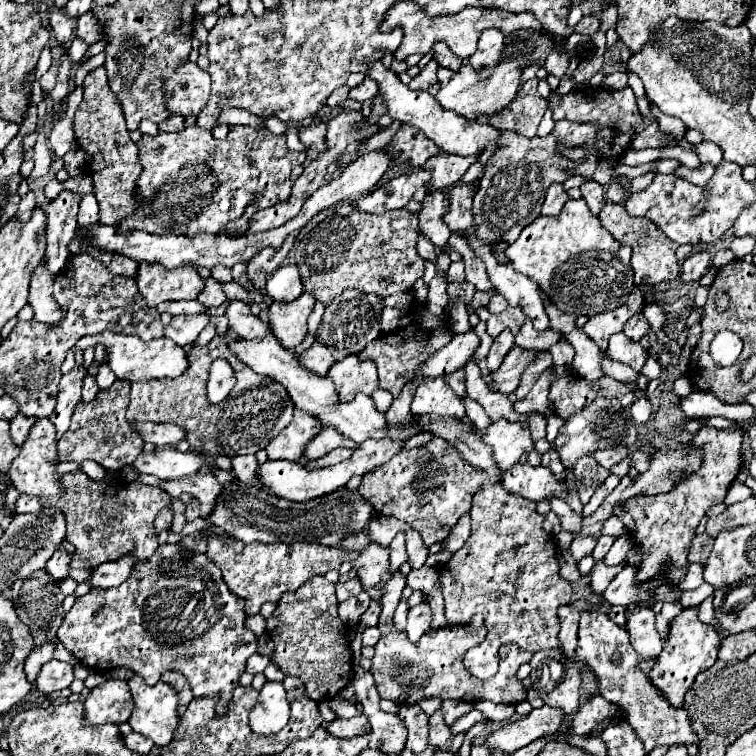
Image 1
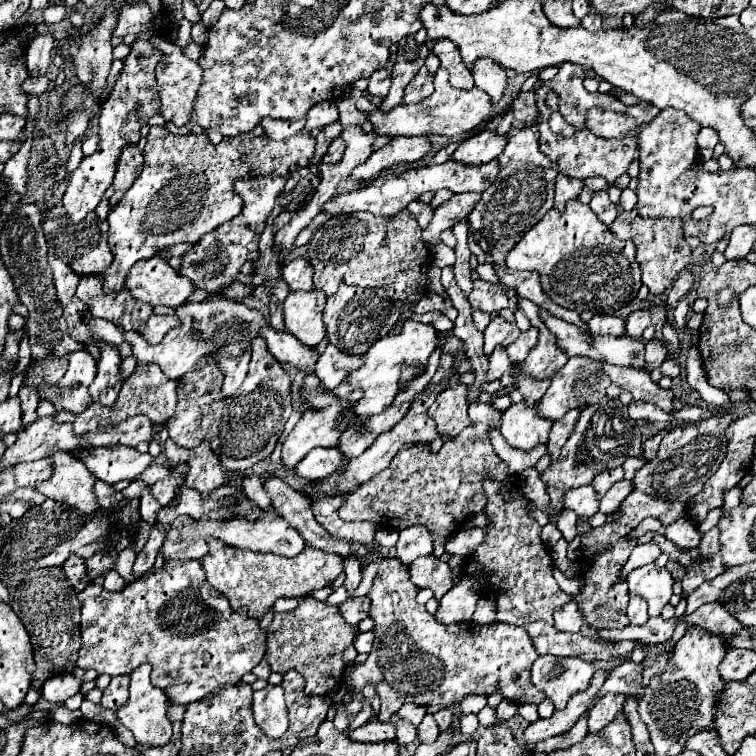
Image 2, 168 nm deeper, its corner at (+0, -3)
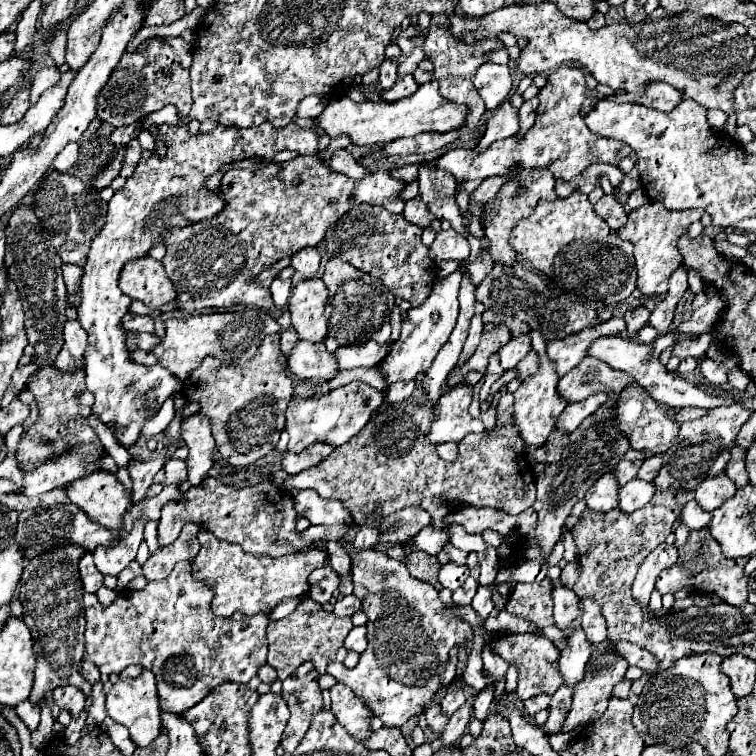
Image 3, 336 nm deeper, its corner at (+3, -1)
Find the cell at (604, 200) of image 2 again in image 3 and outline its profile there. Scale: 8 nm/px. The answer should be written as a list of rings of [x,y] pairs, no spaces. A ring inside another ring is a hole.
[[[604,195],[596,205],[594,205],[596,213],[616,231],[626,223],[626,209],[622,203],[618,203],[612,195]]]

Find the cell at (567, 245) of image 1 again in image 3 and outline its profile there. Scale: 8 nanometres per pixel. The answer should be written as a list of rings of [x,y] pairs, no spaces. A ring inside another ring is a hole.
[[[582,193],[566,199],[540,201],[534,213],[512,229],[508,243],[532,269],[558,285],[564,297],[576,303],[588,303],[588,307],[596,311],[618,305],[636,289],[632,243],[622,241],[618,233],[596,215],[592,203]]]

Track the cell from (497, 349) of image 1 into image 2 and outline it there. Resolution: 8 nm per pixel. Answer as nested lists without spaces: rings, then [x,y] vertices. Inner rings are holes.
[[[503,347],[495,349],[489,357],[489,371],[487,371],[487,383],[501,379],[501,375],[511,367],[511,361],[507,357],[507,351]]]

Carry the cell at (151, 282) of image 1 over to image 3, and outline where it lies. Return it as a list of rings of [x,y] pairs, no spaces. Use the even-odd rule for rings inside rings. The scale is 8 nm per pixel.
[[[152,257],[128,261],[120,273],[120,289],[130,299],[138,299],[152,309],[176,299],[176,289],[168,279],[164,265]]]

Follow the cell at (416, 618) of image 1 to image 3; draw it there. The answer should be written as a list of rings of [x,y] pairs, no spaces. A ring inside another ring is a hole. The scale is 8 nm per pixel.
[[[468,577],[464,581],[464,585],[460,585],[454,593],[452,593],[452,599],[458,607],[464,607],[464,605],[470,605],[472,603],[472,597],[476,595],[476,589],[478,589],[478,579],[476,577]]]

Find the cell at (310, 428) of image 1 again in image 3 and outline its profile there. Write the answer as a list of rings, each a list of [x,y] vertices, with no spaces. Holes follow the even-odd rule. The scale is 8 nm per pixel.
[[[352,381],[340,389],[330,391],[324,397],[312,399],[292,399],[286,409],[286,431],[290,433],[288,451],[296,453],[306,449],[312,443],[328,443],[328,445],[344,445],[370,421],[370,413],[384,401],[384,393],[378,389]]]

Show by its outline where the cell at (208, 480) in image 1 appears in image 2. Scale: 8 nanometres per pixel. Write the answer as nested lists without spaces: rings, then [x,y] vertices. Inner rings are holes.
[[[167,439],[165,449],[171,449],[169,459],[187,461],[191,469],[185,483],[187,487],[193,487],[195,491],[199,491],[203,497],[207,497],[213,489],[223,485],[223,471],[209,441],[203,441],[193,449],[181,449],[171,439]]]

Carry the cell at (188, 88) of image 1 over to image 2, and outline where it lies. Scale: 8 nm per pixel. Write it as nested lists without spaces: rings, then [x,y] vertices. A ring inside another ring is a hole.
[[[183,53],[163,55],[155,75],[161,97],[161,115],[179,127],[189,123],[193,101],[201,85],[201,69],[197,61],[187,59]]]

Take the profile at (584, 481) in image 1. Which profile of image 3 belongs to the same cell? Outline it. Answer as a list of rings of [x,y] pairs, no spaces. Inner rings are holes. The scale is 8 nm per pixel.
[[[622,459],[622,461],[614,467],[614,475],[616,475],[616,479],[618,479],[620,487],[622,487],[624,483],[628,483],[630,479],[634,479],[634,477],[636,477],[636,471],[638,471],[640,463],[642,463],[642,461],[634,461],[634,463],[632,463],[632,461]]]

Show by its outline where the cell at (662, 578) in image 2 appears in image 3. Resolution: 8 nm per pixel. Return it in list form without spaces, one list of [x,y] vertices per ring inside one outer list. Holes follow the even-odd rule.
[[[708,529],[700,531],[690,531],[688,545],[678,551],[678,563],[674,563],[670,569],[664,569],[658,579],[656,579],[656,591],[660,595],[666,593],[676,593],[682,587],[692,585],[698,593],[704,595],[718,595],[730,605],[742,605],[748,597],[748,577],[744,577],[744,569],[736,565],[734,559],[728,559],[722,555],[720,545],[716,539],[710,535]]]

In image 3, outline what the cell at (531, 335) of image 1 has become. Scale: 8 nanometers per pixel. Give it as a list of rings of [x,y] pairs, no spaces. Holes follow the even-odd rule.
[[[520,335],[520,337],[512,337],[508,345],[504,345],[498,355],[500,355],[500,361],[502,361],[502,367],[508,371],[508,369],[514,369],[516,363],[520,359],[524,359],[530,351],[530,335]]]

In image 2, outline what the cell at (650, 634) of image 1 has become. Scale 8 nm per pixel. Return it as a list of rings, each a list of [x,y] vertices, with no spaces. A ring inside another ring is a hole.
[[[631,597],[629,607],[627,607],[627,615],[631,617],[631,625],[643,625],[649,619],[647,601],[643,597]]]

